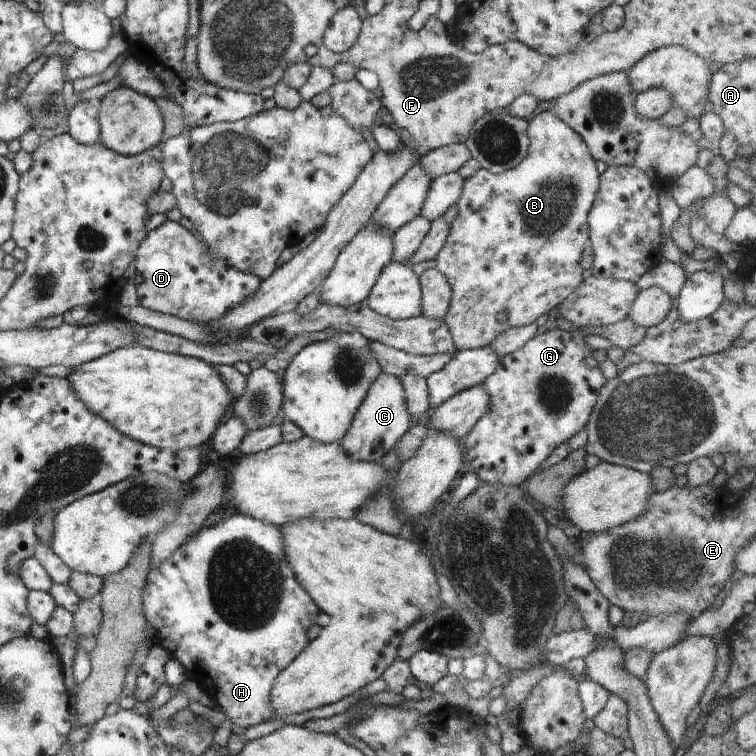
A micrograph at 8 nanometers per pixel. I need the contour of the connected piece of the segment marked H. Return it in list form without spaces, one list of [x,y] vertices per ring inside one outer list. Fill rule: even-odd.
[[[233,511],[230,518],[220,522],[215,526],[202,527],[196,534],[193,534],[187,541],[176,550],[166,562],[160,562],[158,566],[151,566],[147,574],[146,586],[142,592],[143,611],[151,629],[153,639],[159,639],[159,644],[167,646],[167,651],[171,659],[179,660],[186,669],[187,675],[200,683],[200,686],[209,692],[209,696],[214,700],[214,705],[220,714],[231,720],[235,729],[250,728],[266,720],[277,719],[272,702],[270,702],[270,692],[278,674],[282,672],[295,658],[306,648],[310,642],[308,630],[312,625],[316,625],[316,618],[320,613],[316,602],[308,596],[308,592],[298,584],[284,552],[284,538],[282,538],[282,528],[273,524],[262,522],[260,519],[246,516],[245,514]]]

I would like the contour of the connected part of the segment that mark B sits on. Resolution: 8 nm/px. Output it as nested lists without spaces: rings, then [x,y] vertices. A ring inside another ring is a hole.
[[[554,110],[544,111],[534,118],[527,120],[527,134],[529,138],[528,154],[520,164],[516,164],[512,170],[502,172],[502,174],[492,174],[488,170],[480,169],[474,173],[472,178],[464,181],[461,197],[458,199],[458,214],[450,225],[450,234],[443,243],[442,250],[436,255],[435,269],[446,277],[453,290],[452,300],[450,300],[450,308],[448,314],[444,318],[446,326],[452,335],[454,346],[457,350],[484,348],[494,342],[494,338],[501,332],[510,327],[528,326],[536,323],[536,320],[548,314],[552,309],[558,308],[582,284],[584,280],[583,268],[580,266],[580,259],[584,246],[589,242],[588,213],[596,200],[599,189],[599,174],[596,171],[596,162],[586,143],[579,134],[570,128],[566,122],[560,120]],[[500,312],[506,312],[507,320],[500,323],[497,315]]]

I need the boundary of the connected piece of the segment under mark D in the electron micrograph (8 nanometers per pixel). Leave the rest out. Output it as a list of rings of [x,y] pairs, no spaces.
[[[170,220],[147,232],[140,241],[135,266],[136,276],[130,282],[136,287],[140,305],[203,325],[224,318],[252,296],[263,281],[254,274],[230,268],[204,240],[198,240],[179,222]]]

